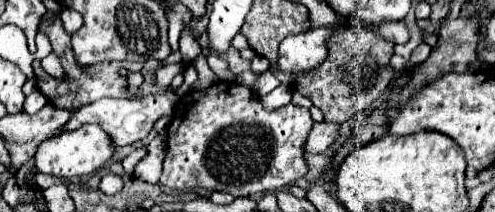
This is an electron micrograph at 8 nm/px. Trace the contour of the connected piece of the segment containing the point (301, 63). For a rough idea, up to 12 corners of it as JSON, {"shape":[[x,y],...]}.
{"shape":[[332,28],[280,42],[278,68],[302,72],[318,66]]}

